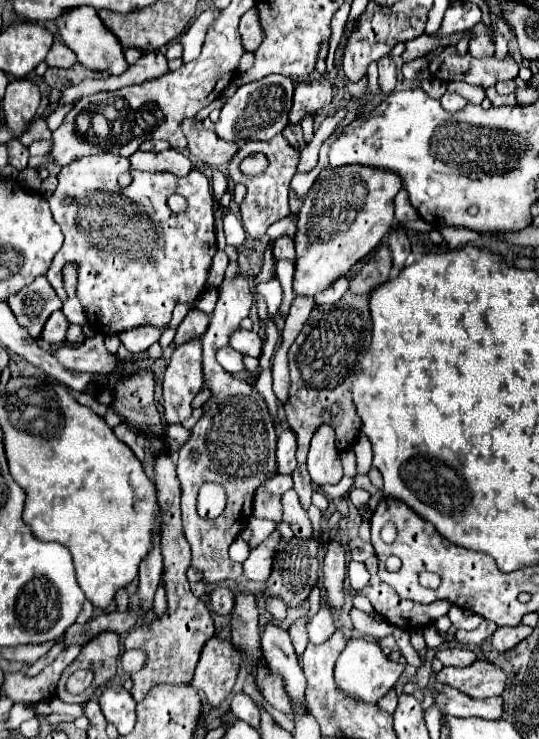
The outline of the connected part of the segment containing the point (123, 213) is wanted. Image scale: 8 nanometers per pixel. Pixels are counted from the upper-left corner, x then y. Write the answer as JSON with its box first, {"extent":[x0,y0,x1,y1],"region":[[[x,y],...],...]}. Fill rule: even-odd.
{"extent":[48,153,216,335],"region":[[[98,153],[90,157],[76,159],[68,167],[62,167],[58,173],[58,187],[48,199],[54,221],[62,227],[64,245],[56,253],[50,269],[48,281],[54,287],[56,295],[66,301],[66,289],[62,283],[62,269],[66,263],[78,267],[76,297],[80,299],[88,325],[102,335],[122,333],[140,325],[164,327],[170,323],[172,309],[176,303],[194,303],[206,289],[208,269],[216,253],[216,235],[214,235],[214,197],[210,191],[210,181],[200,171],[190,171],[186,177],[176,177],[172,173],[148,173],[132,169],[126,157],[114,153]],[[124,171],[130,171],[134,181],[128,189],[120,191],[116,177]],[[178,193],[186,199],[188,207],[182,213],[172,213],[166,205],[166,199]],[[64,195],[72,195],[70,205],[62,205]]]}

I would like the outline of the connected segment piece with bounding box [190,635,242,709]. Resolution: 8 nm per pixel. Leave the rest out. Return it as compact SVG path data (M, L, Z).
M214 635L200 653L190 685L204 691L208 703L216 709L230 695L240 663L242 659L238 647L232 641L218 639Z

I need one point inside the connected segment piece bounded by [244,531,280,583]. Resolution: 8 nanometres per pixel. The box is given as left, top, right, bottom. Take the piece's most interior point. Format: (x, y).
(257, 567)

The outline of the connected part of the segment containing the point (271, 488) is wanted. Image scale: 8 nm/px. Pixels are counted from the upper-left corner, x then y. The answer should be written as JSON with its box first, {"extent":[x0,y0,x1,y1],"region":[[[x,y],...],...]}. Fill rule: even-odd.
{"extent":[263,473,293,494],"region":[[[277,473],[273,478],[266,481],[263,489],[274,494],[283,494],[293,487],[291,475],[280,475]]]}

